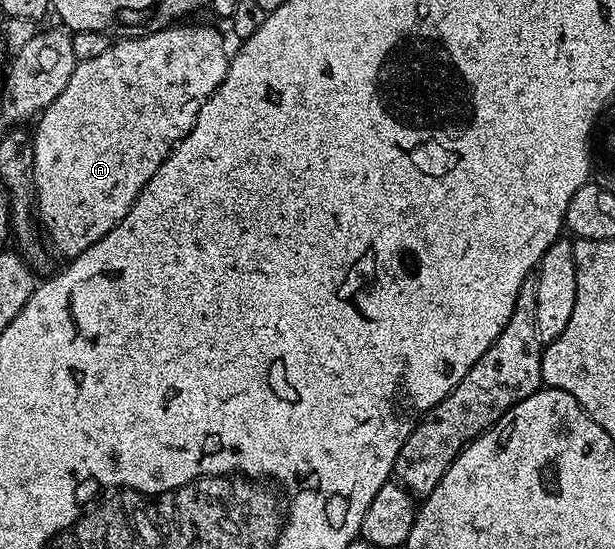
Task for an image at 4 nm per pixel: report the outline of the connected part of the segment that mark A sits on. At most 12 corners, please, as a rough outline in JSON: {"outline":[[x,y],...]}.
{"outline":[[169,25],[77,62],[35,120],[50,247],[106,237],[230,62]]}

